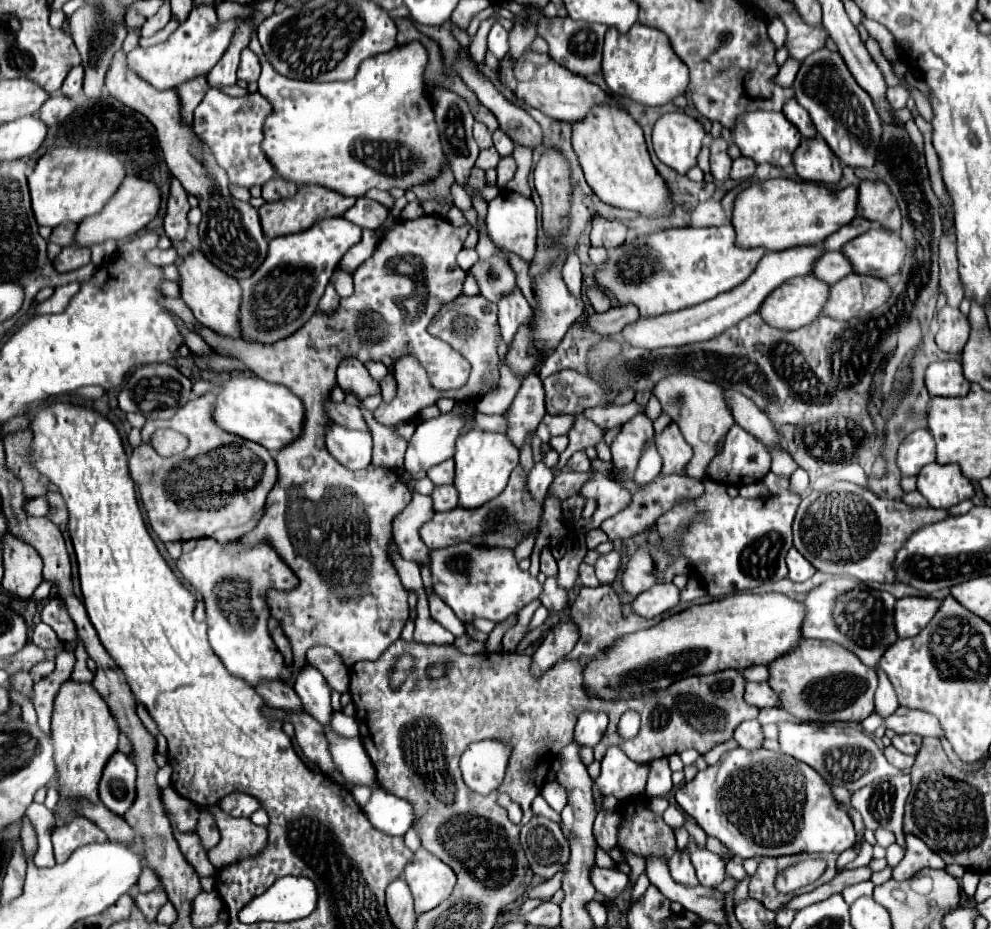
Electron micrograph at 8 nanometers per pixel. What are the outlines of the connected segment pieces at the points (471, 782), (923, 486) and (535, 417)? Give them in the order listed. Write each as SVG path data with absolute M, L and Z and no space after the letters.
M497 738L473 742L461 756L465 784L477 794L489 794L503 782L511 748Z
M927 464L917 476L917 490L925 496L931 508L951 508L963 500L975 496L975 488L969 478L963 476L955 464Z
M531 374L523 380L509 412L505 414L507 418L507 436L509 440L521 448L525 442L527 434L533 434L535 428L539 426L541 418L545 416L545 390L543 382L539 380L537 374Z

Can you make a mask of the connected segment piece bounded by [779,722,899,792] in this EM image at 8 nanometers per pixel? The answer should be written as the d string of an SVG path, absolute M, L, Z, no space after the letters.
M779 722L779 744L781 752L809 764L815 768L823 780L831 786L843 786L849 792L855 792L877 778L897 774L899 770L891 766L873 738L865 732L849 728L849 734L837 726L819 726L819 724L795 724Z

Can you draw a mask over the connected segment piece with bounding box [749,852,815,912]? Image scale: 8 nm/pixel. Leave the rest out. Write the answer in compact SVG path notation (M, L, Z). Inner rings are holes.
M799 852L799 854L791 854L791 856L759 856L759 866L757 872L751 876L749 882L749 896L759 900L763 906L767 906L767 910L781 910L783 906L787 906L791 902L791 894L779 894L775 890L775 876L779 870L795 864L797 860L805 860L805 858L813 858L815 854L809 852Z

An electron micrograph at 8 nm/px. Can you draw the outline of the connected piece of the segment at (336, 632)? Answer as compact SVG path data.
M419 216L415 220L397 220L391 230L383 234L371 258L367 258L353 272L355 292L349 298L341 298L339 308L331 314L315 312L315 318L299 328L291 338L277 342L275 346L265 346L247 340L233 340L227 336L219 336L209 328L195 324L195 332L215 350L223 350L223 354L231 354L239 358L243 364L251 368L251 372L267 382L287 386L295 396L299 396L305 404L305 426L303 436L293 444L279 450L275 462L279 466L279 478L273 490L267 496L267 512L261 518L259 526L243 536L243 542L269 542L279 556L289 564L289 568L299 578L299 588L291 592L269 590L267 604L271 608L271 616L281 622L285 636L293 646L295 668L303 668L307 664L307 650L313 646L327 646L335 650L341 662L351 668L357 660L375 660L383 654L387 646L391 646L399 636L409 618L407 598L409 592L403 588L397 568L389 556L389 546L393 544L391 520L411 502L411 488L395 476L395 472L369 466L365 470L349 470L339 464L329 450L325 448L325 434L329 430L331 418L325 410L325 400L329 398L333 386L337 384L335 370L345 358L357 358L359 362L381 362L385 356L391 360L399 360L401 356L413 356L425 368L429 384L435 390L453 390L461 388L469 378L469 362L455 352L449 344L439 338L433 338L427 332L429 322L439 312L439 308L451 300L455 300L461 290L467 272L459 268L455 256L459 254L465 238L469 234L469 226L453 226L449 220L441 216Z

